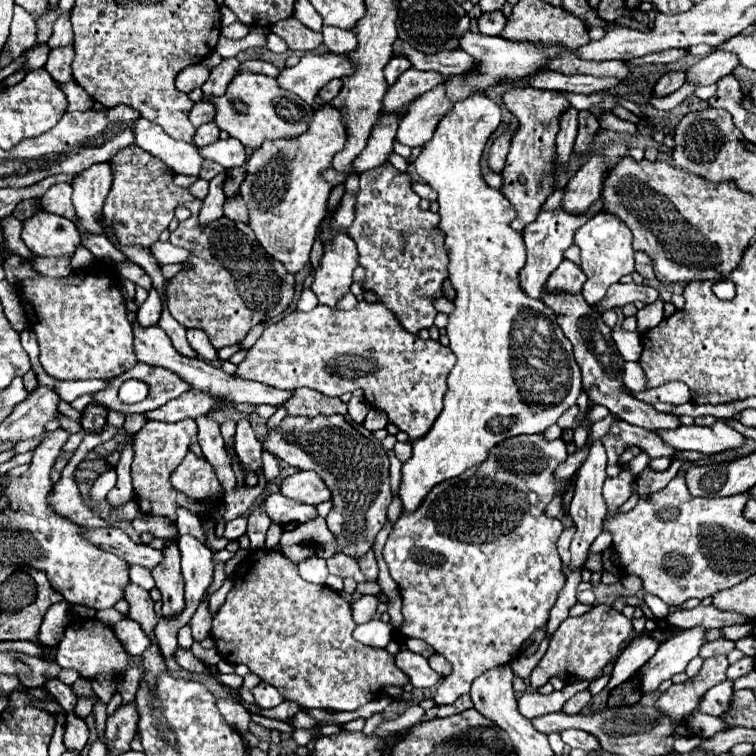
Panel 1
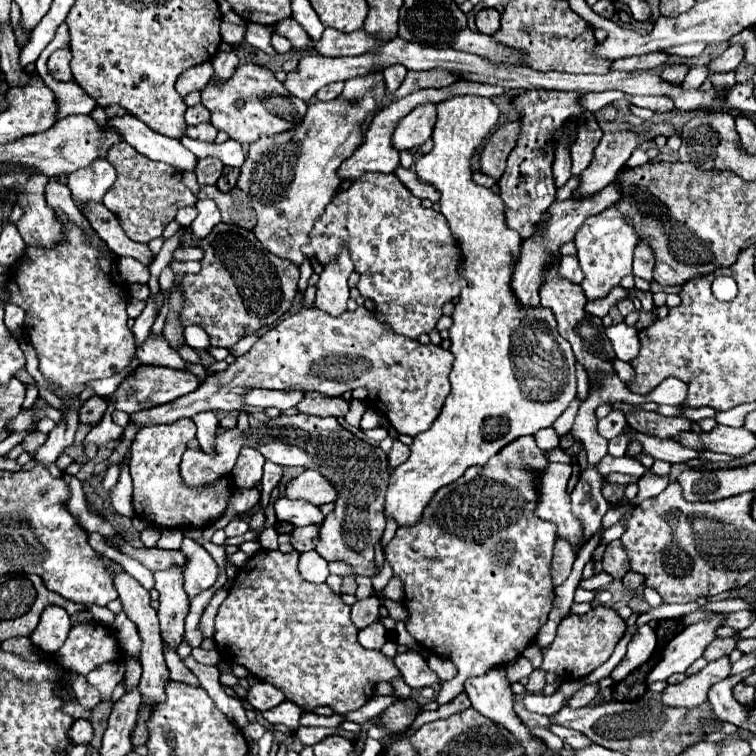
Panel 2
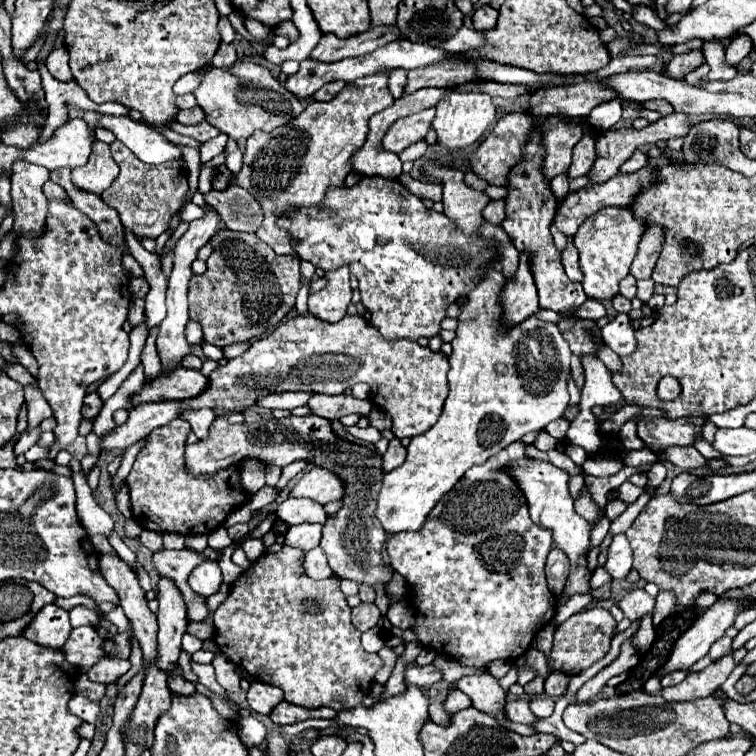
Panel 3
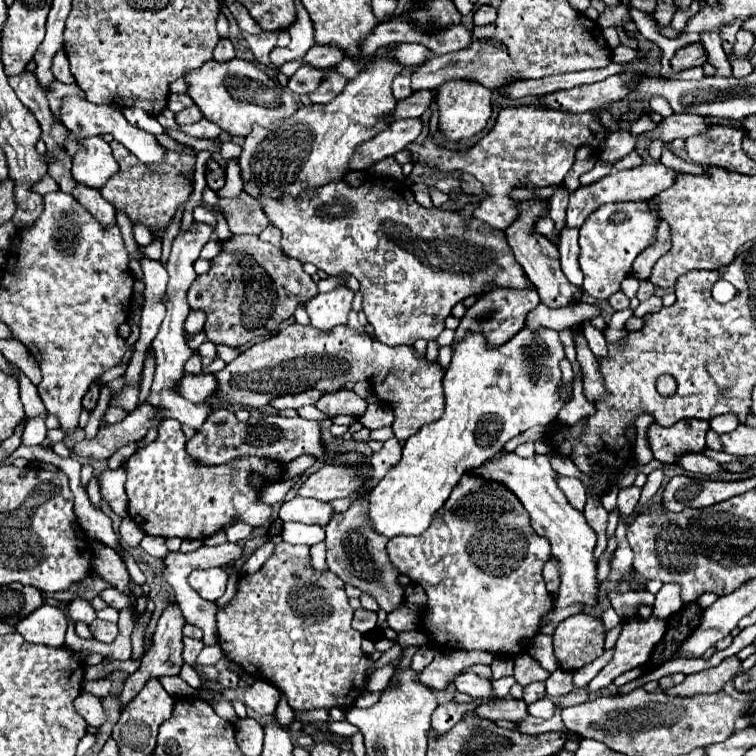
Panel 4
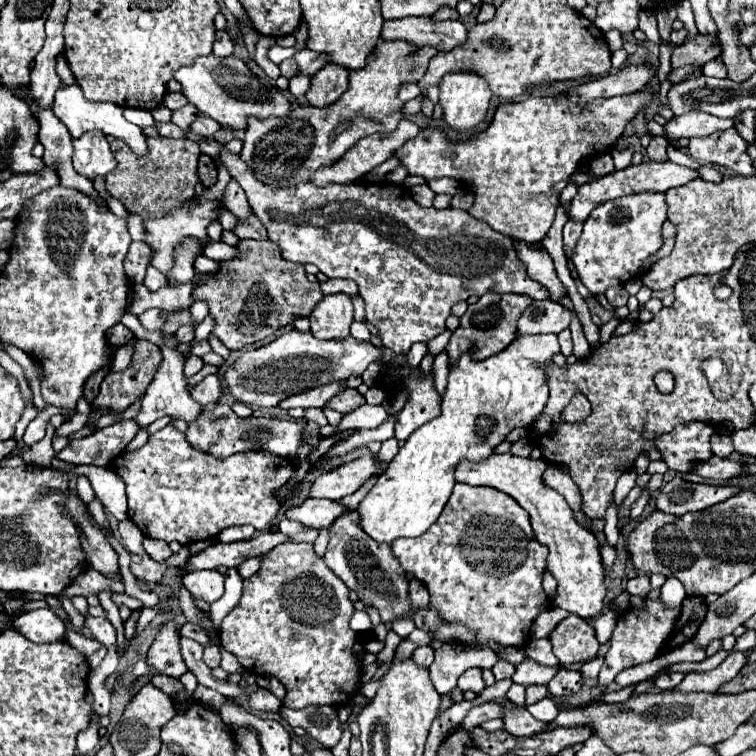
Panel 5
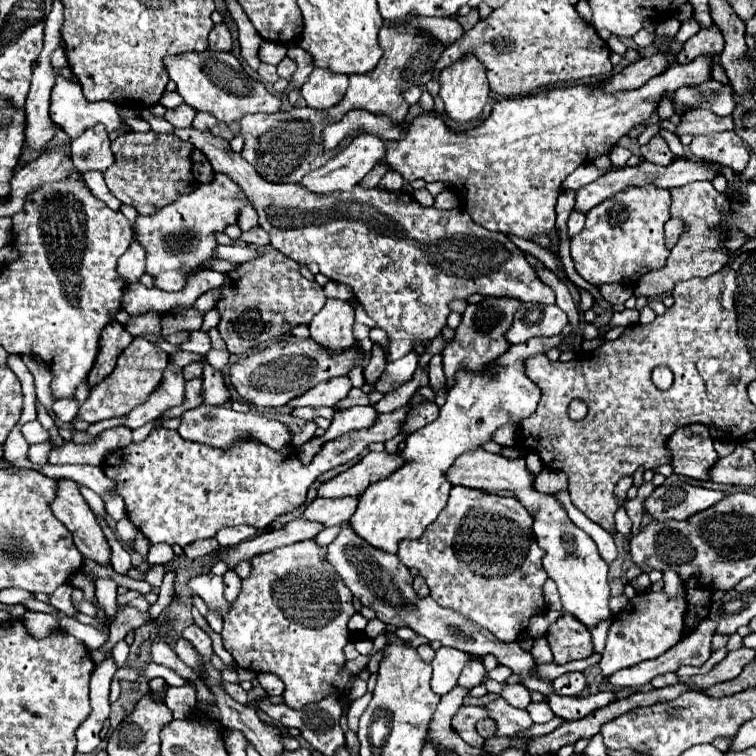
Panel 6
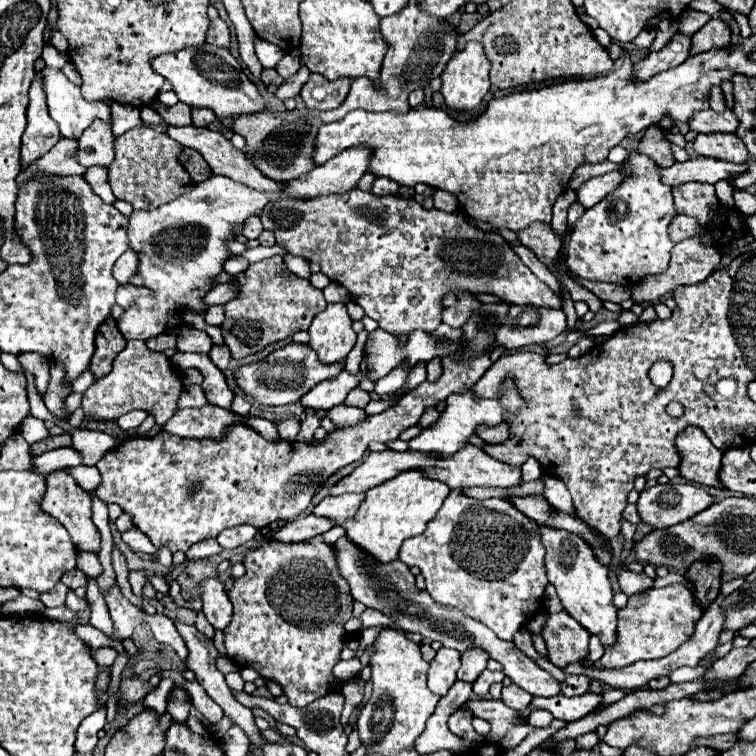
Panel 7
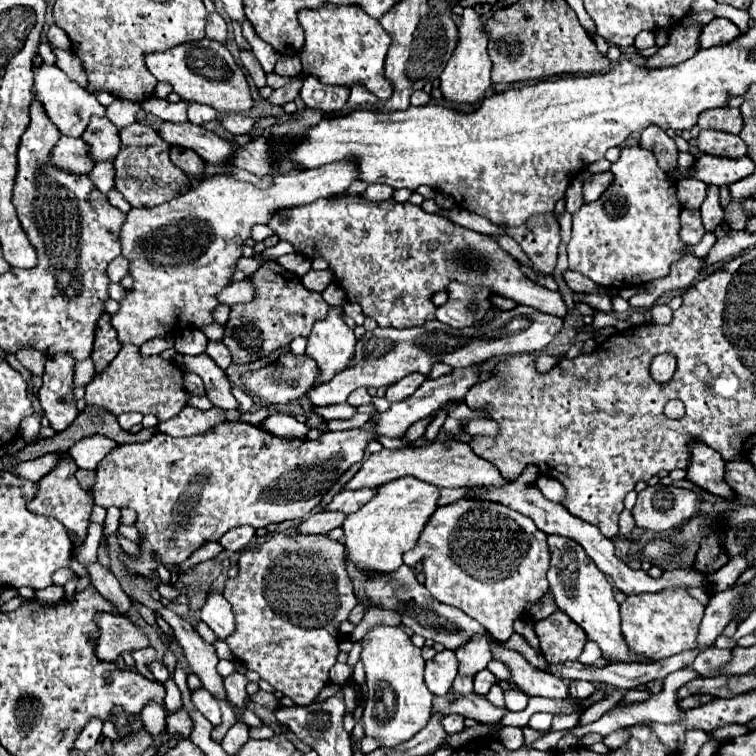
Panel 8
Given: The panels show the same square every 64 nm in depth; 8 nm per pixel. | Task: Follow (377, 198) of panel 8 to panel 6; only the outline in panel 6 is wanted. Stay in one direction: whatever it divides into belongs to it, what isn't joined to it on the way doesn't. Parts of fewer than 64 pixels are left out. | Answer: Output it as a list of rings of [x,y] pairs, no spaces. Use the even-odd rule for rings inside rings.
[[[386,172],[386,176],[378,184],[380,190],[392,190],[392,192],[398,192],[402,186],[404,186],[404,180],[398,172]]]

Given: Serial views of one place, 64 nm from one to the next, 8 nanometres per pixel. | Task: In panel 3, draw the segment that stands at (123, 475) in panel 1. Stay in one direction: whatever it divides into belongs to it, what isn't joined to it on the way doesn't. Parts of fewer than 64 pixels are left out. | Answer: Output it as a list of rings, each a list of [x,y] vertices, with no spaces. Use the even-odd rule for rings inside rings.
[[[126,484],[122,486],[122,490],[116,494],[116,504],[118,504],[118,510],[126,516],[126,518],[132,518],[132,510],[130,510],[130,496],[128,496],[128,488]]]

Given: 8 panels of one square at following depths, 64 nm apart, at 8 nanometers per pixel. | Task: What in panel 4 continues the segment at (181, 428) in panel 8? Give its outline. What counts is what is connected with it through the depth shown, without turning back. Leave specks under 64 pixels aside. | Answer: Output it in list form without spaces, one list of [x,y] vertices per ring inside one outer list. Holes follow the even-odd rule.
[[[212,408],[212,416],[204,422],[204,428],[196,430],[196,434],[188,440],[188,454],[202,464],[214,466],[224,464],[240,456],[270,456],[280,464],[288,464],[300,454],[314,454],[316,458],[324,456],[324,448],[320,444],[320,424],[312,420],[282,418],[282,416],[262,416],[250,418],[248,422],[236,420],[234,412],[228,408]]]

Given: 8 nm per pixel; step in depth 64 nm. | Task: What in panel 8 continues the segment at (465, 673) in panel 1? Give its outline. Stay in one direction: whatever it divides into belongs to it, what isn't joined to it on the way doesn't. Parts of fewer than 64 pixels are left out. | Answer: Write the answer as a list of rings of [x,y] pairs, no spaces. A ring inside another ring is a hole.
[[[458,500],[454,504],[438,508],[420,534],[416,548],[404,554],[404,564],[410,568],[420,560],[424,562],[424,586],[428,588],[428,592],[436,600],[466,612],[470,618],[480,622],[496,640],[508,640],[508,636],[512,636],[514,620],[528,614],[530,606],[548,592],[546,572],[550,566],[550,550],[546,544],[546,534],[540,532],[530,518],[502,504]]]

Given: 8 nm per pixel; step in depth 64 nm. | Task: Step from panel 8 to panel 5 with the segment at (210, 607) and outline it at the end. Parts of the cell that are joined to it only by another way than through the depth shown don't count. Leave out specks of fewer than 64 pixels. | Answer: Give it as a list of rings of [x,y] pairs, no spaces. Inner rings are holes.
[[[212,570],[212,572],[188,572],[184,576],[184,586],[196,588],[196,596],[208,602],[208,600],[220,598],[220,594],[224,590],[224,576],[216,570]],[[216,586],[218,586],[218,592],[216,592]]]

